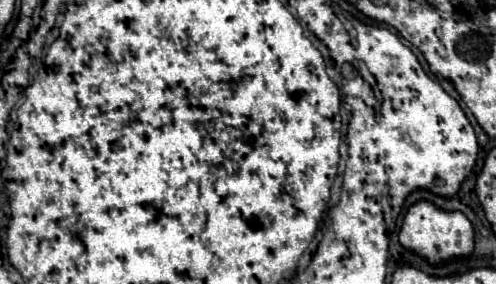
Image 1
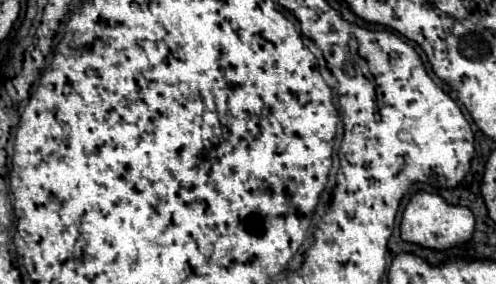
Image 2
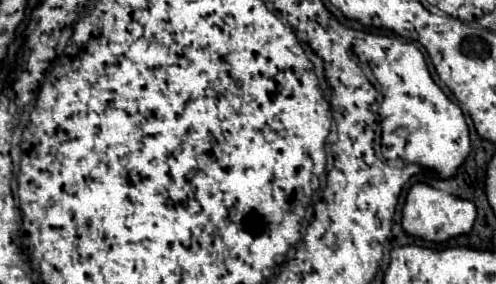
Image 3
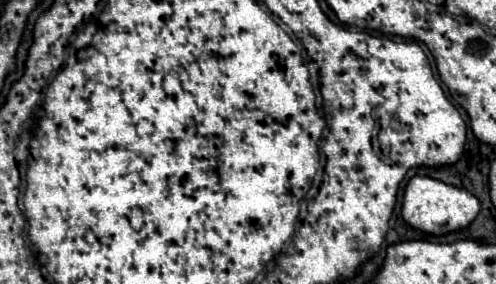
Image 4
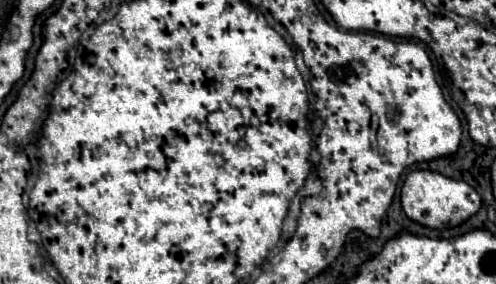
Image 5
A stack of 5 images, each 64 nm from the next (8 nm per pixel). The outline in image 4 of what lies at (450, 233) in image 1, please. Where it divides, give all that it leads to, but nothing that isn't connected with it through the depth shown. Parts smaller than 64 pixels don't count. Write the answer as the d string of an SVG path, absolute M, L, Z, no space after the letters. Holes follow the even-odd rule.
M414 176L404 190L404 204L402 204L404 222L416 230L430 232L432 236L444 236L448 232L468 228L470 222L476 218L478 210L480 210L480 204L472 194L468 194L462 188L442 184L440 180Z

